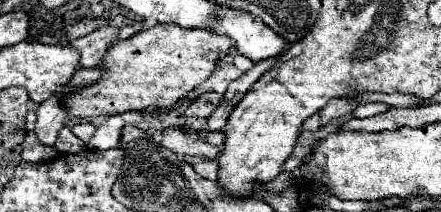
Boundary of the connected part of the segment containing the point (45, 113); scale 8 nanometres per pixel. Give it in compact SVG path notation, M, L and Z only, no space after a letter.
M59 94L45 100L37 110L35 136L39 138L39 142L53 146L61 126L65 126L65 120L67 120L67 114L59 106Z

